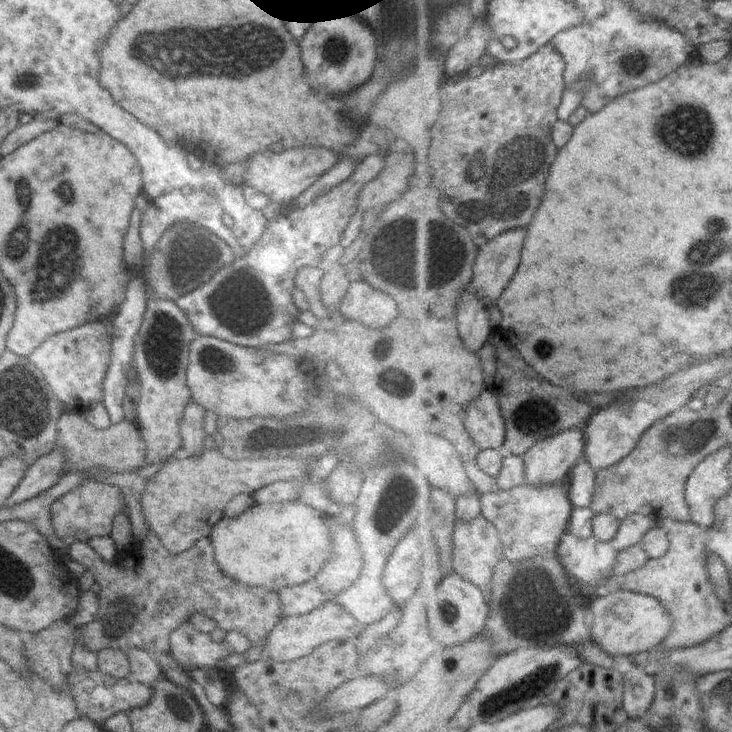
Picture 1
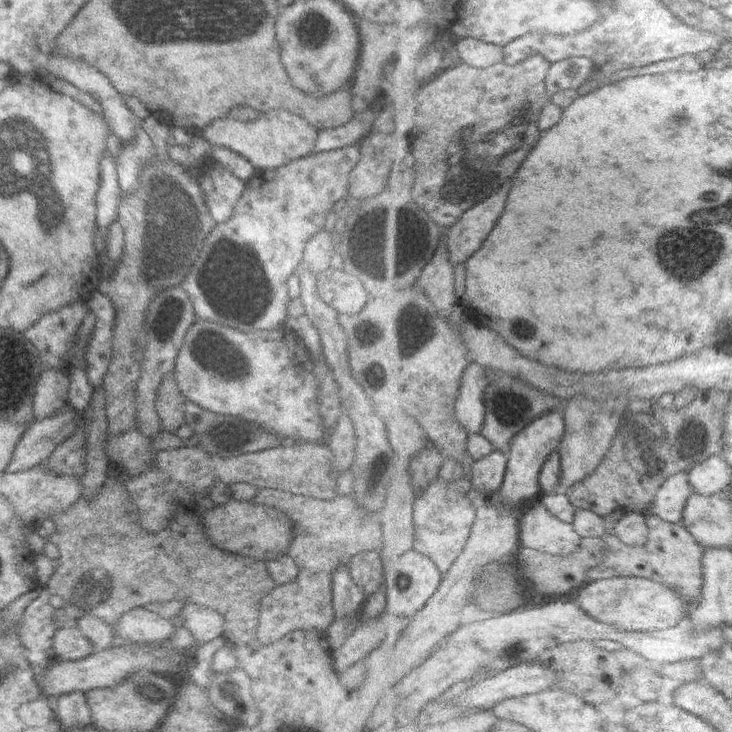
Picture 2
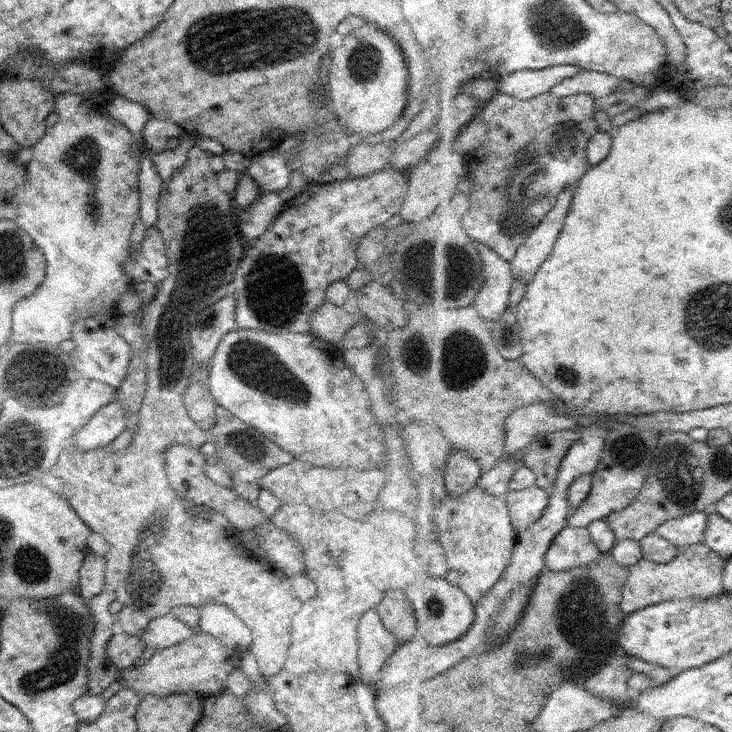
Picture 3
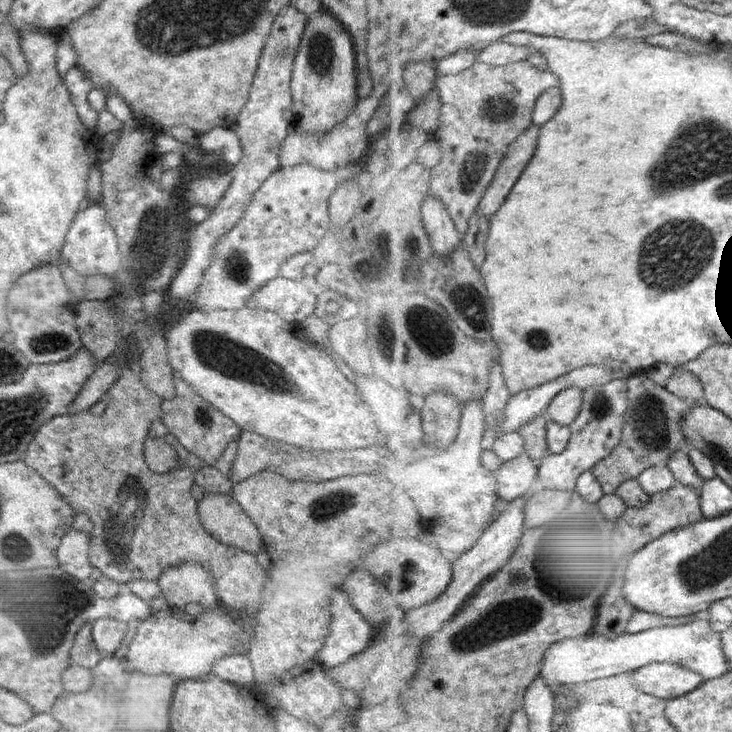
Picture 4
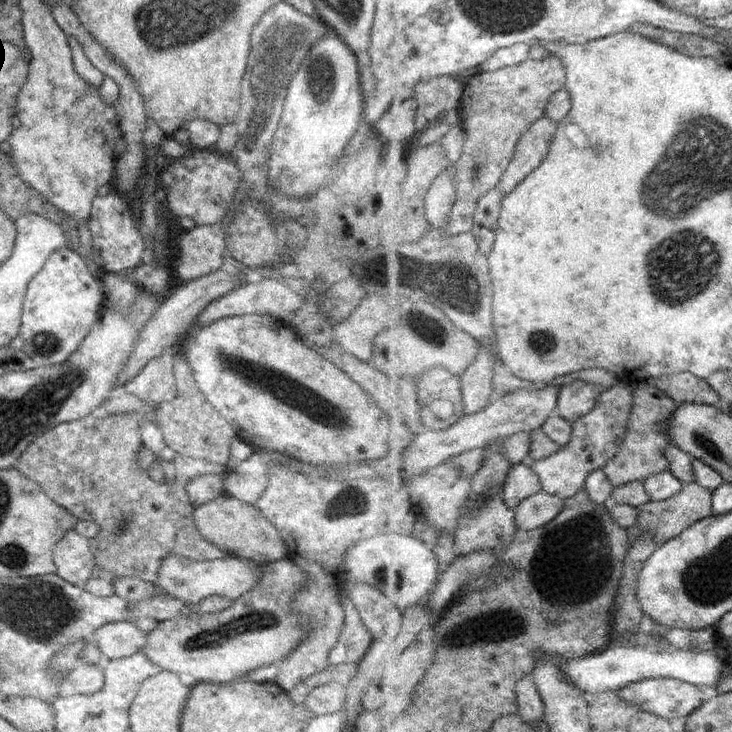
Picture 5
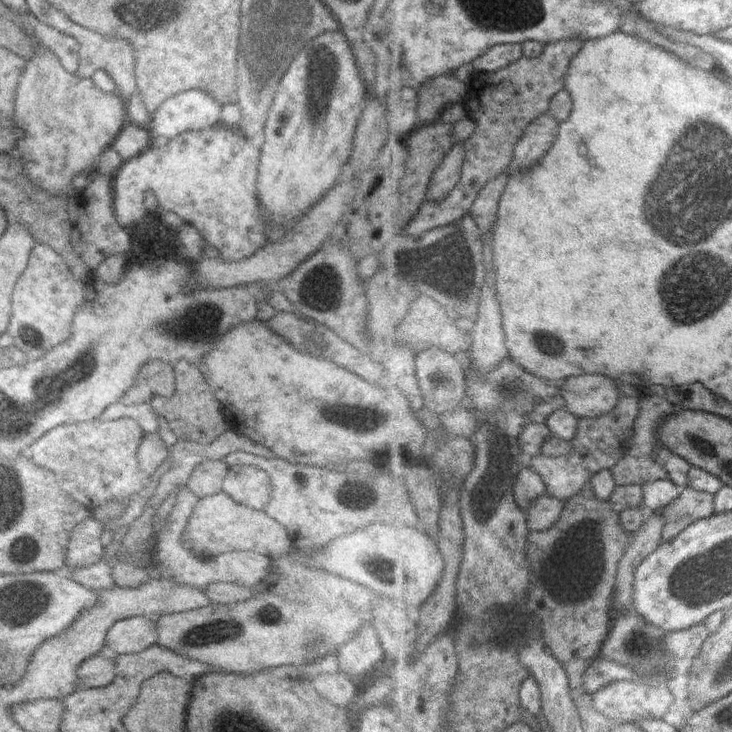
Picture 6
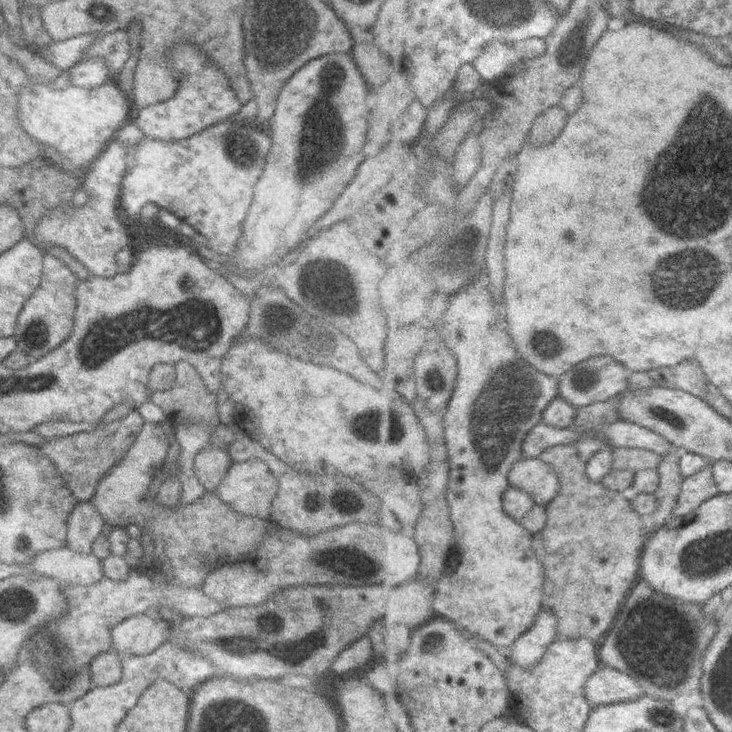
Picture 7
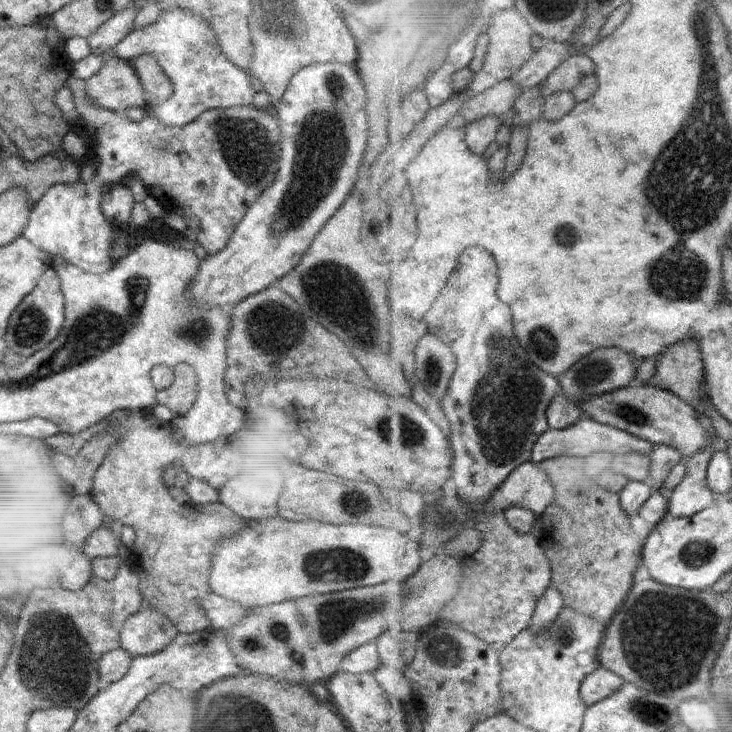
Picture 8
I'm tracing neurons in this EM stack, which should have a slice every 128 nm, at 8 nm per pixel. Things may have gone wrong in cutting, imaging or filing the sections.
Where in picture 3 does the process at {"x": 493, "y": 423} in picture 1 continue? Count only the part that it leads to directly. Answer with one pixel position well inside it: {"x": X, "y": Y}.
{"x": 686, "y": 255}

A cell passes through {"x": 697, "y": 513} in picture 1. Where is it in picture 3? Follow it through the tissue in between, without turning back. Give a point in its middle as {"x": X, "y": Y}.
{"x": 691, "y": 530}

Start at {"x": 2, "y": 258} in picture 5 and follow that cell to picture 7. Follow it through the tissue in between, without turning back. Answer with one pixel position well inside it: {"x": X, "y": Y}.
{"x": 2, "y": 229}

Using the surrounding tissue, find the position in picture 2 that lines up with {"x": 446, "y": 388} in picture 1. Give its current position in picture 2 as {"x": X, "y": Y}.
{"x": 422, "y": 375}

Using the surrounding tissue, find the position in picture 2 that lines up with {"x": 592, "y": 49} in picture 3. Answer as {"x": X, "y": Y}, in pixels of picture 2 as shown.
{"x": 543, "y": 21}

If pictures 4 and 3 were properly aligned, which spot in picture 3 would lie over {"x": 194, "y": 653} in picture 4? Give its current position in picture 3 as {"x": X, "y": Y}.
{"x": 227, "y": 672}

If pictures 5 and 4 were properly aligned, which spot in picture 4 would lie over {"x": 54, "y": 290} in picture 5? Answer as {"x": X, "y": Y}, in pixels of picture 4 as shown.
{"x": 36, "y": 294}

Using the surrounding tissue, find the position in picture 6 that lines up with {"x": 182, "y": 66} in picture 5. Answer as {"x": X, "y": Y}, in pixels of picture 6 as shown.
{"x": 173, "y": 58}

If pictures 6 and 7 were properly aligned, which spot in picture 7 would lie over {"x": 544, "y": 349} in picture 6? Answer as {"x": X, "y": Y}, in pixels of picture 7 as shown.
{"x": 542, "y": 349}

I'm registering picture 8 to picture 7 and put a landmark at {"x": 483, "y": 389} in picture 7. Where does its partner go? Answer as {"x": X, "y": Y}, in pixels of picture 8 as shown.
{"x": 485, "y": 392}

